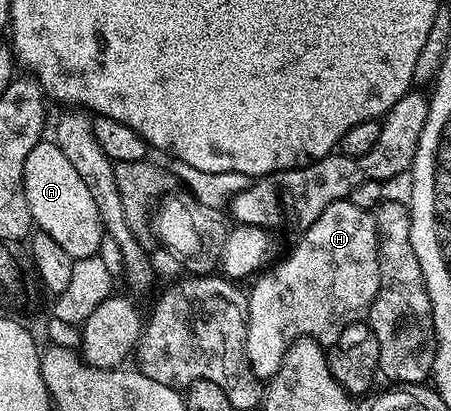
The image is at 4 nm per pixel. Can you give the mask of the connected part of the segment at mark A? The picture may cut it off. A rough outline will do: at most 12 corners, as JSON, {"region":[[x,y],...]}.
{"region":[[54,141],[25,159],[31,221],[74,260],[97,255],[96,202]]}

